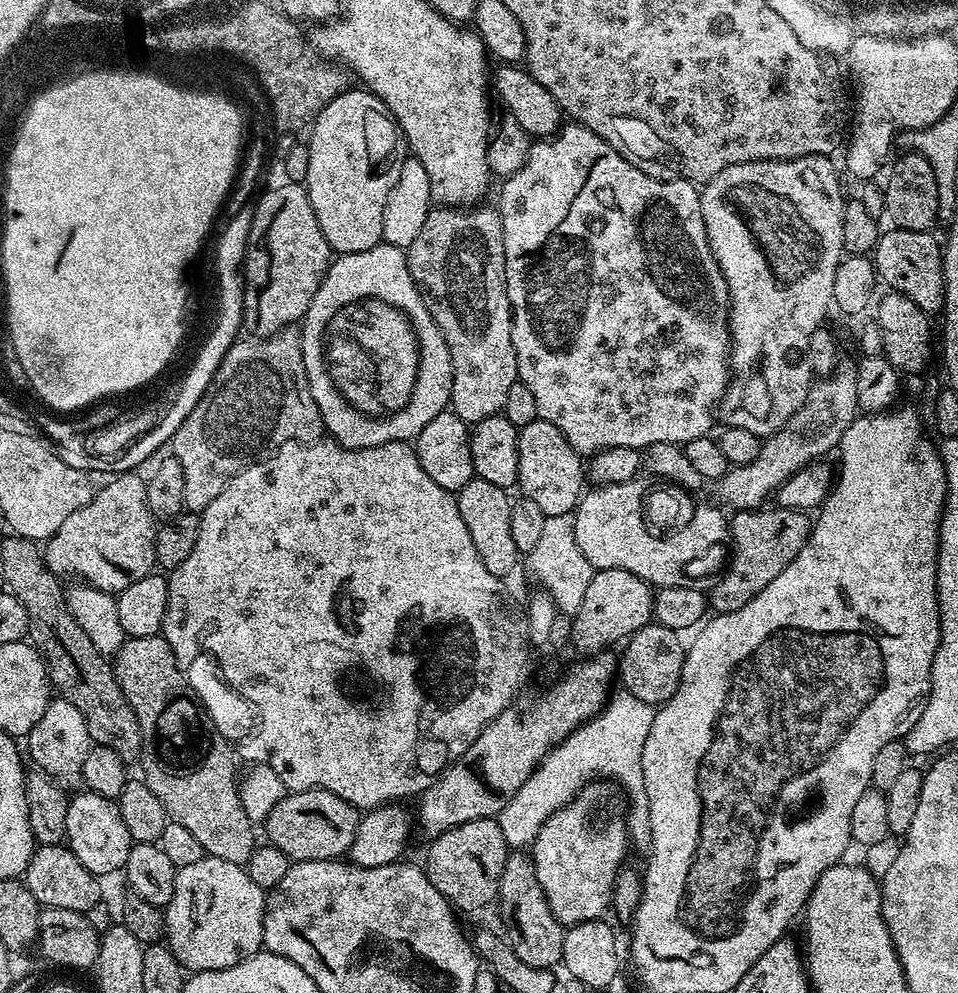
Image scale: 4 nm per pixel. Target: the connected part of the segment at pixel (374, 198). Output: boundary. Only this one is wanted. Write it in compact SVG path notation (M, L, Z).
M360 86L353 87L351 90L335 96L312 121L310 131L312 131L312 137L307 137L306 140L308 153L310 154L310 170L308 171L306 187L310 198L310 206L314 206L314 218L318 218L318 226L322 226L322 234L326 238L326 242L331 246L333 253L336 254L370 250L374 245L383 241L383 212L386 210L387 199L390 198L391 191L394 190L394 186L398 182L398 176L402 171L406 157L404 131L401 130L395 118L388 112L388 107L373 92L369 92Z

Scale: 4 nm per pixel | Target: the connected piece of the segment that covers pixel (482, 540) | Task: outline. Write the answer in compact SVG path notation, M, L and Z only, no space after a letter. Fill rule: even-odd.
M474 478L462 486L460 492L455 493L458 510L462 514L462 522L466 522L466 530L470 530L470 539L474 541L474 550L478 550L478 558L482 558L482 566L490 570L490 574L501 578L508 575L516 568L516 563L521 563L522 554L518 546L514 546L514 538L510 534L510 510L512 500L505 489L493 486L491 482Z

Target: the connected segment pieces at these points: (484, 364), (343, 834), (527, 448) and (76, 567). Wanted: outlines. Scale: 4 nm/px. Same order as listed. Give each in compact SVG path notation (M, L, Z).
M433 207L425 218L425 224L418 231L417 238L406 249L410 274L434 322L438 322L438 330L442 330L442 338L446 338L446 346L450 350L452 363L450 410L469 426L482 422L482 418L501 415L504 411L506 394L518 379L512 341L512 304L508 300L506 286L502 222L495 207L484 207Z
M311 788L301 792L288 792L283 796L278 802L278 806L274 806L274 810L270 810L270 814L262 821L262 828L268 835L265 836L267 843L273 844L278 850L282 850L282 854L286 854L289 861L339 860L352 851L352 843L360 825L360 817L361 813L358 809L350 802L338 798L338 794L334 794L330 790Z
M537 418L534 422L530 422L530 426L518 431L518 478L516 483L522 495L530 498L530 502L536 503L542 510L542 514L552 516L573 513L586 491L586 464L580 453L572 449L570 442L566 442L566 438L562 434L562 430L558 430L558 426L550 426L550 422Z
M116 474L105 488L97 487L93 498L82 506L82 510L74 510L62 526L43 545L44 564L55 576L67 578L76 576L77 581L89 584L100 592L118 594L130 586L130 582L138 582L138 578L153 575L156 563L156 529L157 521L146 502L145 477L140 474Z

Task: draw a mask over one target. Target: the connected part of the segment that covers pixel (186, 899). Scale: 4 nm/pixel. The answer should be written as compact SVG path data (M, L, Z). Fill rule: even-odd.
M204 855L198 862L177 871L174 898L170 898L167 908L163 909L164 931L169 950L189 973L222 970L250 958L264 948L265 899L265 889L256 885L241 865Z

